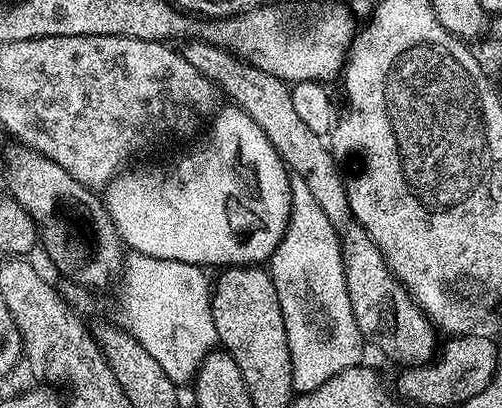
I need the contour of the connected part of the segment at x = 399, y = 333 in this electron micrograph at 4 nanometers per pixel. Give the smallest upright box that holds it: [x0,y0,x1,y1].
[181,38,437,366]

